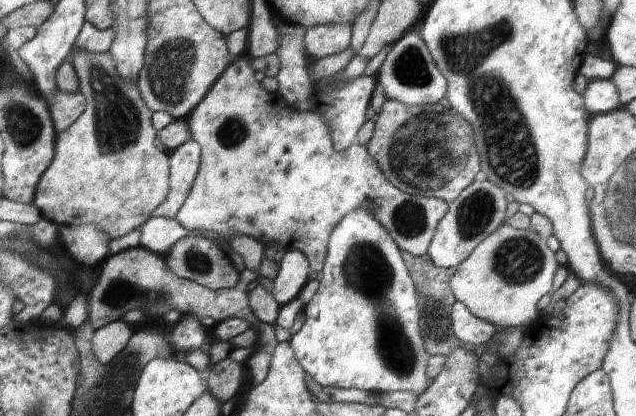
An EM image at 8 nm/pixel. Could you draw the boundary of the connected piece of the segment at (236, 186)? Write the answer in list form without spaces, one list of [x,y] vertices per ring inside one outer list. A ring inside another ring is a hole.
[[[234,59],[234,62],[227,68],[227,73],[223,72],[222,74],[223,81],[219,81],[219,85],[215,85],[215,89],[210,89],[211,97],[207,97],[207,101],[203,101],[203,105],[199,105],[199,109],[194,109],[194,111],[190,112],[186,117],[187,127],[189,127],[189,133],[191,133],[189,140],[195,141],[201,148],[201,159],[200,167],[191,191],[189,191],[189,195],[187,195],[187,199],[183,202],[179,211],[175,213],[174,218],[179,222],[179,225],[191,231],[209,231],[209,233],[215,233],[215,235],[219,235],[219,237],[227,243],[229,239],[235,235],[247,235],[247,237],[257,239],[264,247],[277,245],[277,247],[283,247],[285,252],[299,250],[310,259],[311,271],[316,275],[325,267],[330,235],[339,224],[339,221],[341,221],[347,213],[357,211],[357,209],[365,209],[369,210],[376,219],[382,222],[385,228],[390,232],[390,236],[394,238],[401,247],[402,251],[419,257],[429,252],[430,243],[433,239],[437,223],[439,223],[441,218],[447,213],[448,202],[437,197],[412,196],[400,190],[386,177],[386,174],[382,172],[382,168],[378,165],[378,162],[375,161],[374,156],[369,152],[367,146],[364,146],[362,142],[359,142],[357,139],[347,148],[347,151],[336,150],[333,144],[330,123],[327,122],[327,119],[323,117],[321,113],[316,113],[314,110],[299,111],[295,109],[294,106],[287,105],[286,101],[283,101],[283,98],[279,97],[278,91],[269,92],[263,89],[261,83],[259,83],[255,77],[251,77],[253,71],[251,71],[249,63]]]

